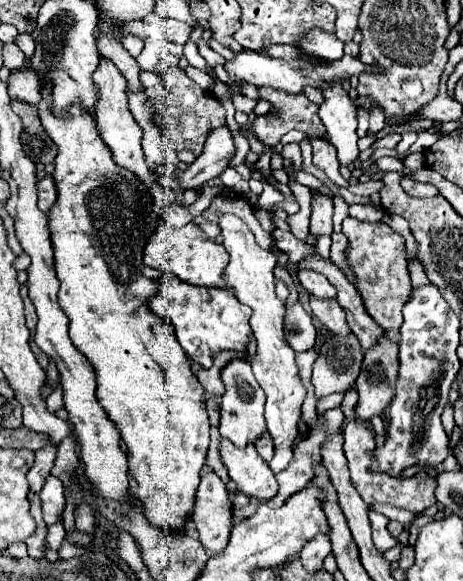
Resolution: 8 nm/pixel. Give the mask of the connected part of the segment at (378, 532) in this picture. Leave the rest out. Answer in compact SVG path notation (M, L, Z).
M370 510L370 522L372 522L372 540L376 544L378 550L388 550L392 548L394 544L398 544L396 538L392 538L392 534L388 532L386 524L388 524L388 518L382 516L382 514L376 514Z

